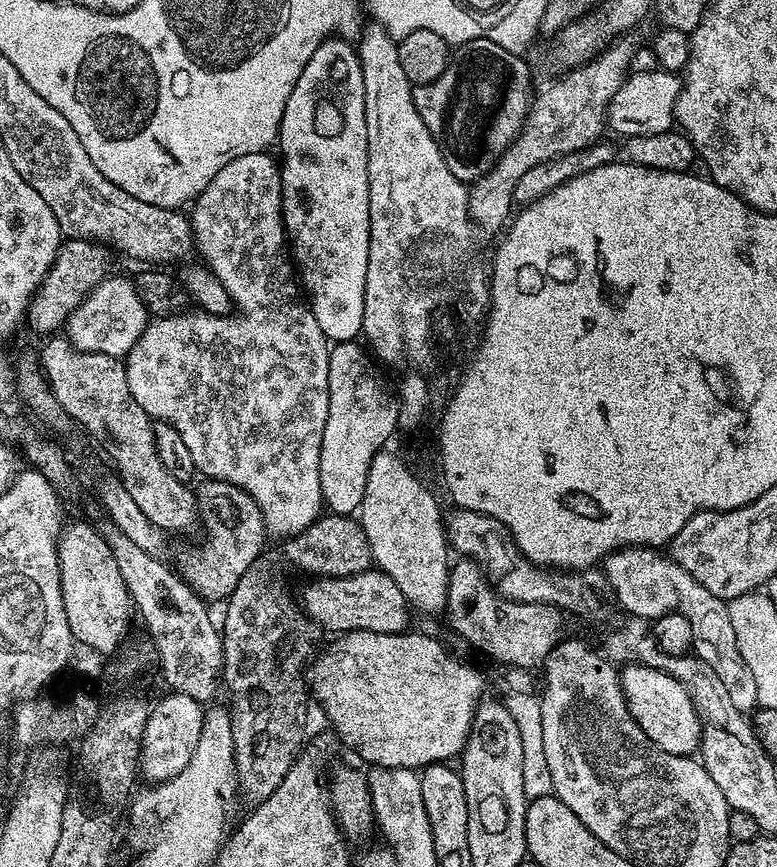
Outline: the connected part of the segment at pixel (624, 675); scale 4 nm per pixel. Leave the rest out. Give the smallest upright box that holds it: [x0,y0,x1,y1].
[619,664,700,756]

